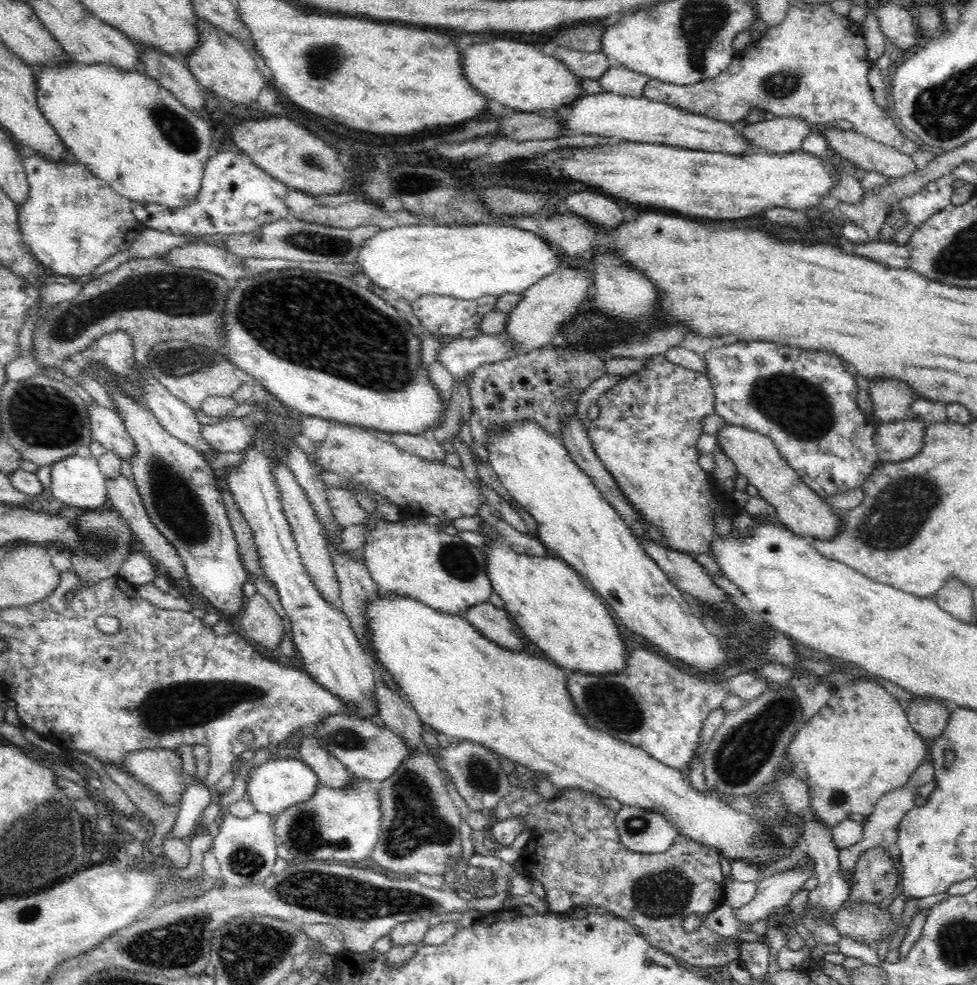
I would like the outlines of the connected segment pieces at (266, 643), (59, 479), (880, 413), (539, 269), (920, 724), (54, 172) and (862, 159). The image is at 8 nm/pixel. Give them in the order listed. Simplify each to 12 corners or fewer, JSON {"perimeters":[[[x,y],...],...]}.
{"perimeters":[[[259,591],[246,600],[242,630],[257,649],[278,649],[282,621]],[[76,454],[51,467],[56,500],[96,510],[108,500],[94,458]],[[870,380],[872,419],[904,420],[919,399],[905,382]],[[497,224],[380,229],[356,263],[410,304],[523,294],[562,267]],[[915,696],[906,714],[924,741],[944,733],[952,706]],[[75,159],[23,160],[18,226],[36,261],[73,278],[145,229]],[[835,126],[830,149],[866,172],[917,172],[911,156]]]}

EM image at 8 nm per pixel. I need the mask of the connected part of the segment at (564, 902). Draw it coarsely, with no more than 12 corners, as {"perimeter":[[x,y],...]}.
{"perimeter":[[516,780],[520,860],[554,913],[596,906],[701,968],[740,947],[684,918],[724,902],[718,853],[630,851],[602,797]]}

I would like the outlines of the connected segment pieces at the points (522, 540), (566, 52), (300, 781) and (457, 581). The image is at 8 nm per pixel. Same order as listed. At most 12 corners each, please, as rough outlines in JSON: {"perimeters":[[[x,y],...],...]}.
{"perimeters":[[[488,503],[478,514],[516,553],[546,556],[544,543],[518,532],[503,518],[492,515]],[[557,47],[552,56],[572,74],[598,80],[614,66],[601,51]],[[269,759],[249,771],[246,796],[275,816],[312,798],[320,780],[304,761]],[[369,514],[363,562],[387,598],[465,617],[490,602],[482,548],[438,521]]]}

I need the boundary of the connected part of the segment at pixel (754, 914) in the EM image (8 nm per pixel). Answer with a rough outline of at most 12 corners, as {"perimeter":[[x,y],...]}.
{"perimeter":[[815,862],[758,880],[755,897],[734,909],[752,925],[788,905]]}

